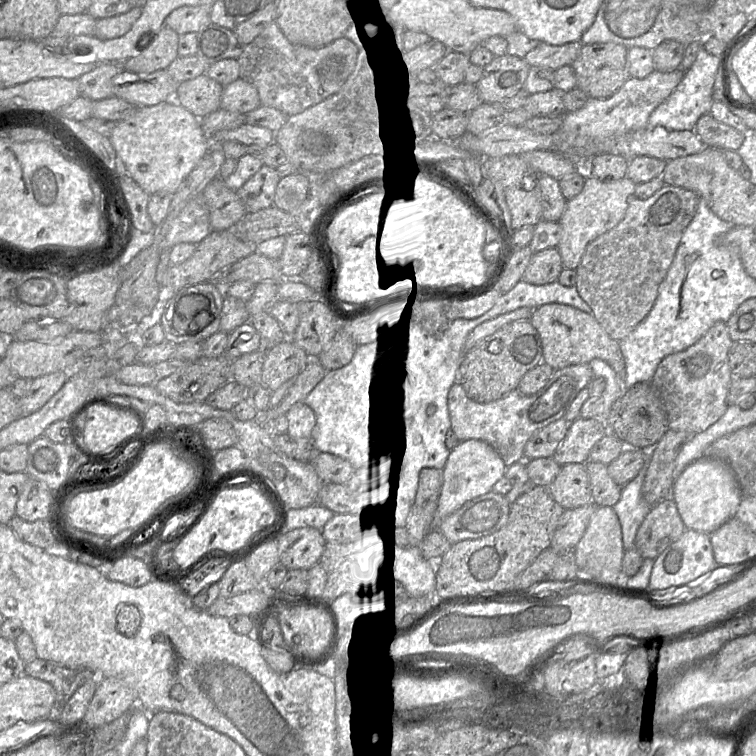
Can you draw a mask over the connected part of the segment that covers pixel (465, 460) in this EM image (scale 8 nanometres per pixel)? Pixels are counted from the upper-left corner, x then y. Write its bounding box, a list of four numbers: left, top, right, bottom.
[432,439,506,529]

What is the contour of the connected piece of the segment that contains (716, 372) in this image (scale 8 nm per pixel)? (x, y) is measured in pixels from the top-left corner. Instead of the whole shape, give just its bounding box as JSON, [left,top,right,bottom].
[651,321,732,435]

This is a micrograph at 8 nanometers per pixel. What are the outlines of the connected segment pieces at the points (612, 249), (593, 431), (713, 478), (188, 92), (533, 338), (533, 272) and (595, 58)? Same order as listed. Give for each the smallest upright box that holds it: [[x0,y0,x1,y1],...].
[[576,184,700,340],[552,418,607,466],[670,457,742,534],[174,75,223,118],[459,320,543,403],[522,247,563,285],[571,42,631,99]]

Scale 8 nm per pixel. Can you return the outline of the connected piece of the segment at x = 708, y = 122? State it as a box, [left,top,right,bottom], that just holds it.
[694,113,745,151]

